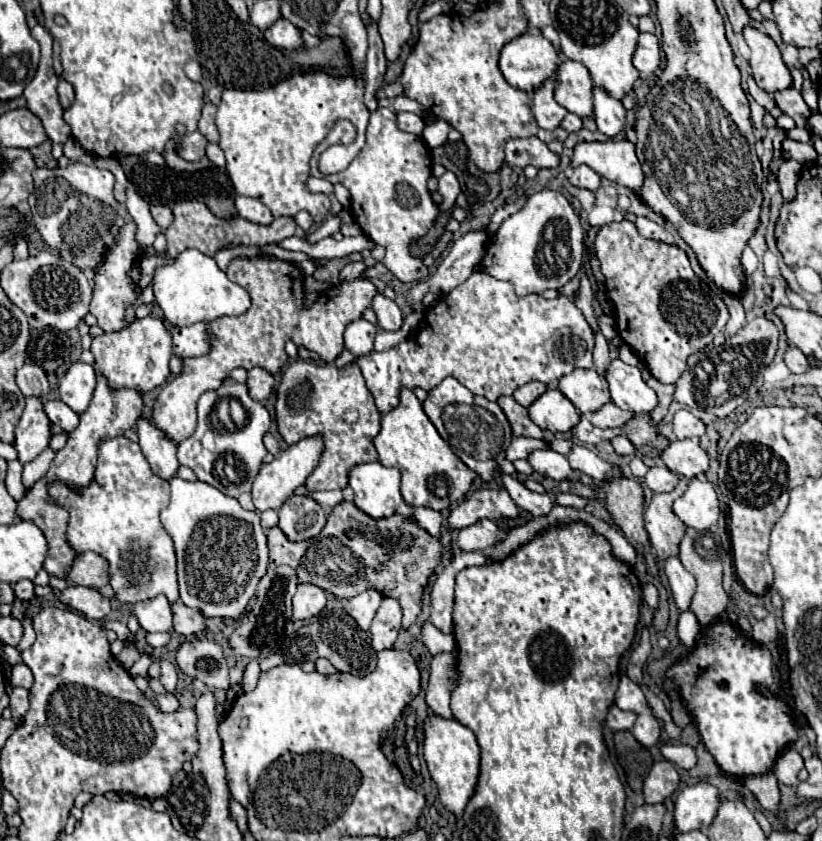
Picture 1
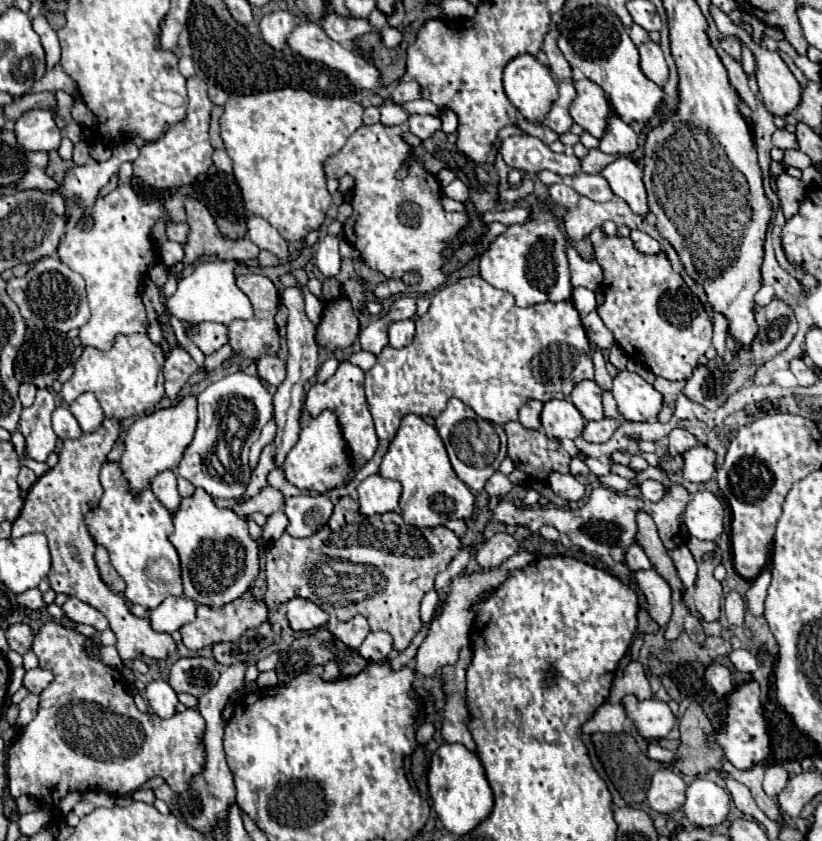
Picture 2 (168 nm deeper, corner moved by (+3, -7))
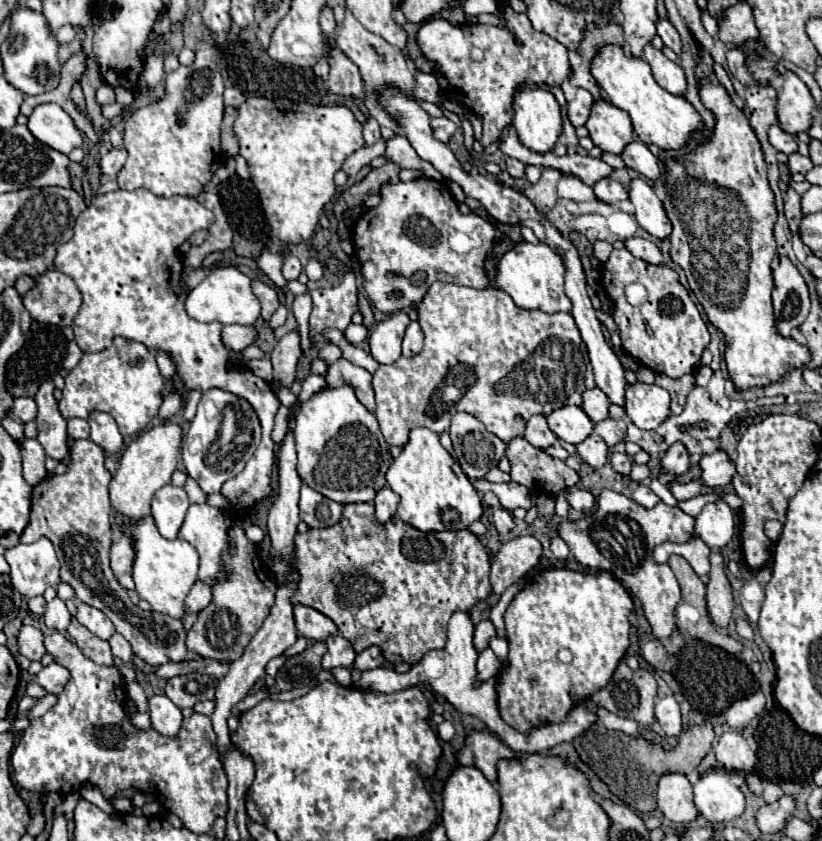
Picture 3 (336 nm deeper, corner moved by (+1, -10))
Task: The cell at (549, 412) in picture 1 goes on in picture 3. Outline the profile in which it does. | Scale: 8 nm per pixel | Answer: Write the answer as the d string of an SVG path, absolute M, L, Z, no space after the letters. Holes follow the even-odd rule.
M579 406L559 408L549 414L547 422L549 422L551 432L569 444L583 442L593 430L593 422Z

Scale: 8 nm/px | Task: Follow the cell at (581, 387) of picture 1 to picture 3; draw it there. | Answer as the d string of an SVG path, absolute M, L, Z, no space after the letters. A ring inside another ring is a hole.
M599 388L583 392L583 412L597 424L609 416L609 398Z

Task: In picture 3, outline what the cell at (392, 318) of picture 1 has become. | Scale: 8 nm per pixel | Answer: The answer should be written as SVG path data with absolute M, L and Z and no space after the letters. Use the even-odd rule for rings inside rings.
M411 322L403 338L403 356L415 356L423 348L423 332L417 322Z

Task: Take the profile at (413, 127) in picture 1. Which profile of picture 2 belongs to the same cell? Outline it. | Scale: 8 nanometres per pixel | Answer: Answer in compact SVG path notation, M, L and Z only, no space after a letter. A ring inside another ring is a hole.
M411 115L409 117L409 131L417 135L419 139L427 139L439 129L441 129L441 119L435 115Z

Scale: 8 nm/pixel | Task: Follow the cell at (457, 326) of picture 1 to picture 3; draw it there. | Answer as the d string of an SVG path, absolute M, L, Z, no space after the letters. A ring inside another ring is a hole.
M437 282L429 288L419 304L419 324L425 334L423 350L413 356L401 356L389 366L379 366L373 372L373 390L377 396L377 420L383 438L391 446L403 446L409 430L425 426L437 434L449 428L453 412L467 412L481 420L489 432L509 442L515 436L523 436L525 420L533 414L549 416L549 412L567 406L581 404L581 394L595 388L593 368L585 342L579 336L577 324L569 312L547 314L541 310L525 310L515 306L507 292L499 288L465 288L457 284ZM447 390L455 390L457 396L447 398Z

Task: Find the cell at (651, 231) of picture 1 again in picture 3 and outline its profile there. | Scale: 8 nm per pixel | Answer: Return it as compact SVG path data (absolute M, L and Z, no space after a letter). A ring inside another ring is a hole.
M629 238L629 240L625 240L625 248L635 258L641 258L641 260L645 260L649 264L661 264L663 262L661 250L651 240L645 240L645 238Z

